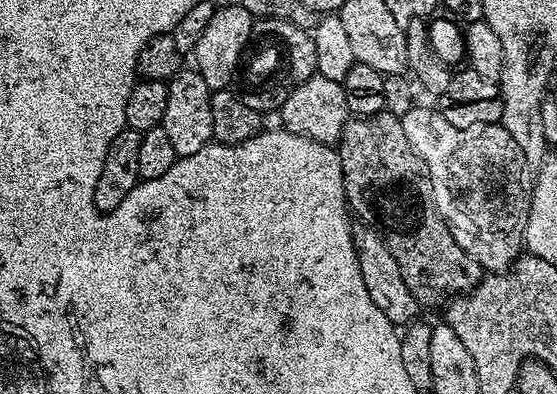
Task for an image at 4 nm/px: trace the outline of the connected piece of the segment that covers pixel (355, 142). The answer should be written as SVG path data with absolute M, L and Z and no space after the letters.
M385 111L371 117L351 116L342 136L336 142L336 148L342 164L347 206L359 222L369 225L382 236L388 251L392 251L392 259L396 259L400 266L400 276L404 279L404 284L408 286L408 291L412 291L419 306L434 305L437 301L442 303L451 295L474 290L482 280L484 270L476 258L466 253L466 245L457 241L459 238L455 230L451 226L450 230L442 222L442 213L434 202L436 186L426 172L426 164L408 143L408 135L404 135L402 118Z

